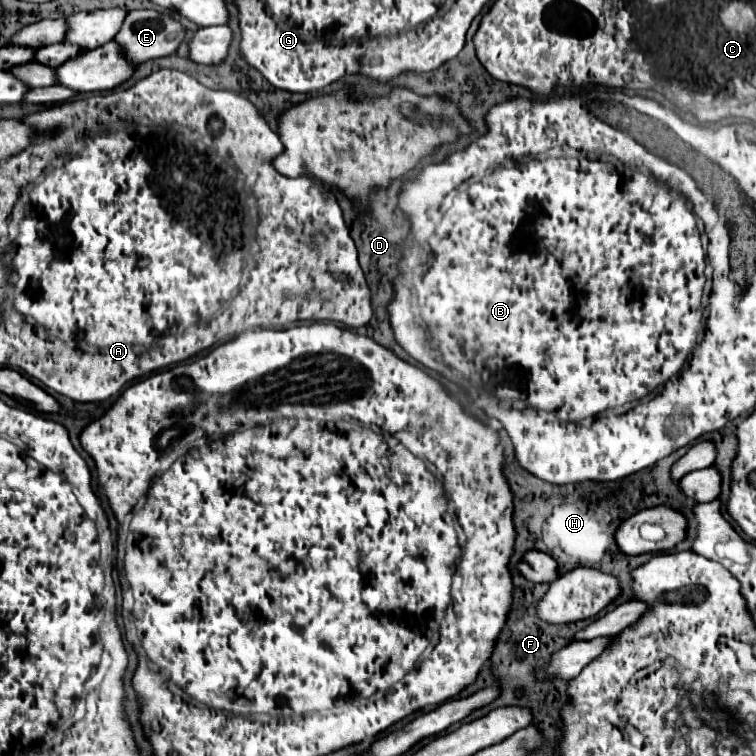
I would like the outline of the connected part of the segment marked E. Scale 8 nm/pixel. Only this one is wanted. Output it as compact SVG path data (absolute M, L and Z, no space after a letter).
M133 10L133 12L129 12L123 28L115 36L115 40L125 50L125 56L133 64L141 64L141 62L147 62L153 58L163 58L163 56L173 54L179 48L179 44L183 42L183 38L185 38L185 26L179 20L175 20L173 16L169 16L167 12L159 12L159 10Z

